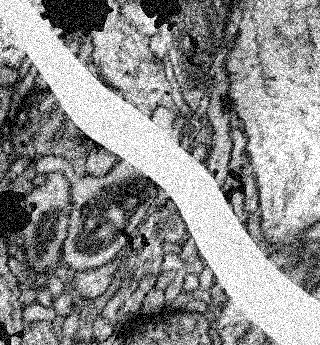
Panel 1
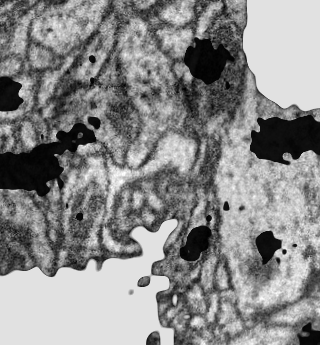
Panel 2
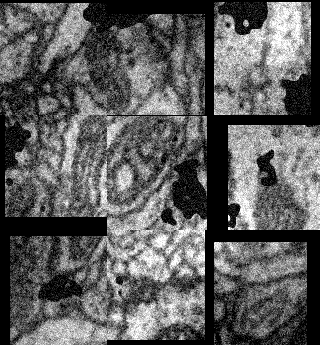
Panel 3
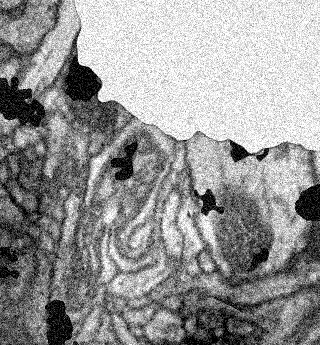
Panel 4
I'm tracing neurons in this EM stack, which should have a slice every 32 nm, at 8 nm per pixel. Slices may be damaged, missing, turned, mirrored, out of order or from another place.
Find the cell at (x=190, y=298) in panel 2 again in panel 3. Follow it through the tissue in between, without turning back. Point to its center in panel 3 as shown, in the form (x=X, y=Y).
(x=194, y=258)

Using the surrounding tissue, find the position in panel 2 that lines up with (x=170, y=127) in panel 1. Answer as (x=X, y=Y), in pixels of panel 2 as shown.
(x=179, y=155)

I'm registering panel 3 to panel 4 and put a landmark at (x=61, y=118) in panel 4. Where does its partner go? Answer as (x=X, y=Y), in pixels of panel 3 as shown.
(x=83, y=87)

